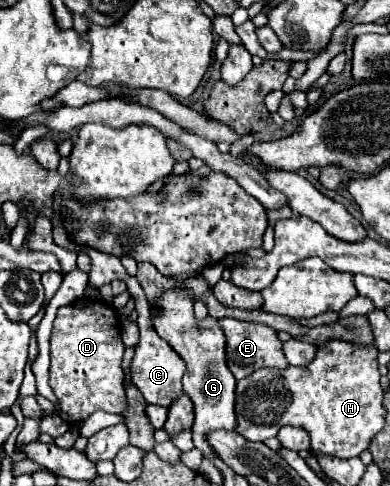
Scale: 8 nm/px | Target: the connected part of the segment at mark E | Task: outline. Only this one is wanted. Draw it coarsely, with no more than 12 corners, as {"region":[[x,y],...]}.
{"region":[[222,318],[236,380],[286,368],[276,330]]}

